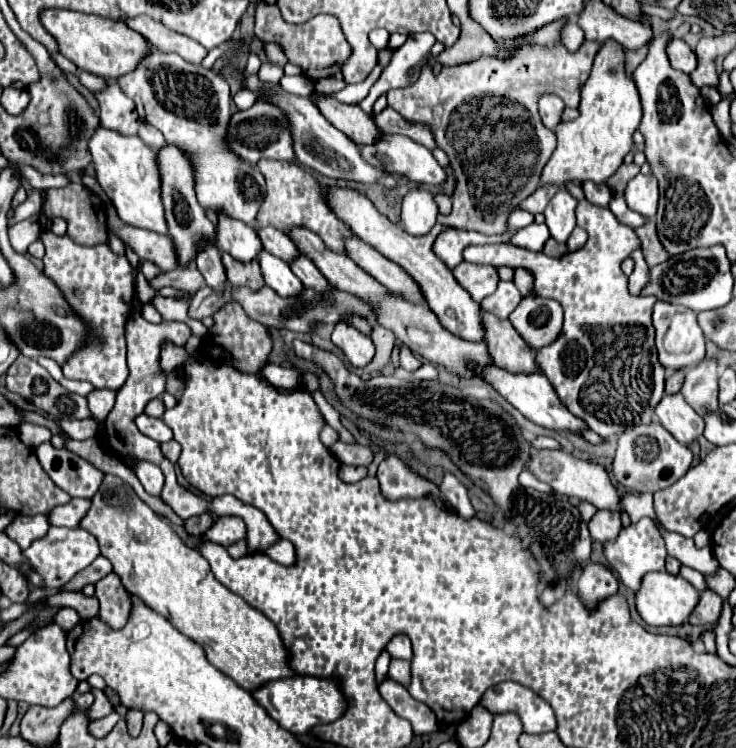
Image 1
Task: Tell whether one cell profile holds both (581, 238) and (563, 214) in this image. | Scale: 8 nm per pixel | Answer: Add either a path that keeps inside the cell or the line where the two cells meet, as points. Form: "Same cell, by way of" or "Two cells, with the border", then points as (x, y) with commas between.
Two cells, with the border (566, 244), (567, 240), (569, 239), (569, 236), (571, 235), (571, 232), (577, 227)

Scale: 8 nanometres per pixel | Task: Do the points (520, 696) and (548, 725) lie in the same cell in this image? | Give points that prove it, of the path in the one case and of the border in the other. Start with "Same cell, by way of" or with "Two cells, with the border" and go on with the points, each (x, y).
Same cell, by way of (536, 716), (549, 720)

